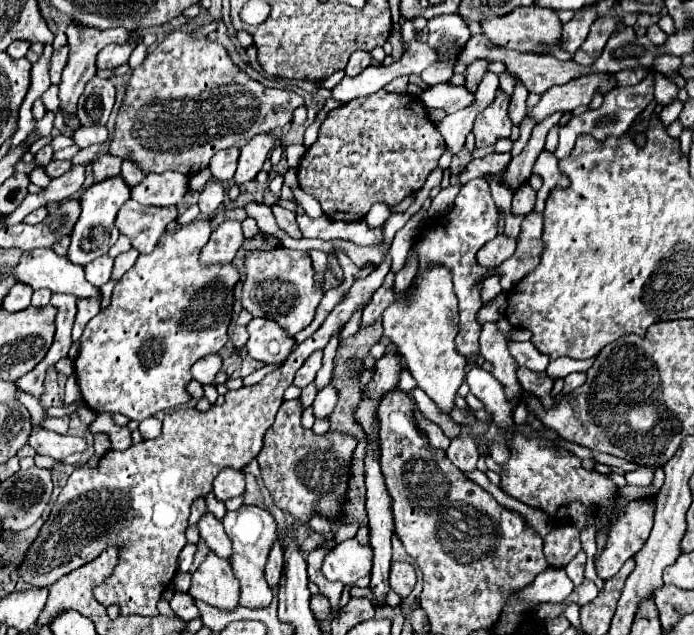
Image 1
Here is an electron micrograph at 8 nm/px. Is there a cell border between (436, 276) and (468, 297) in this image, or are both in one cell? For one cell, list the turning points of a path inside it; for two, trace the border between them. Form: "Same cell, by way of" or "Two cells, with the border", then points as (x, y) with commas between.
Two cells, with the border (418, 273), (426, 271), (430, 265), (436, 263), (442, 264), (442, 267), (448, 268), (448, 271), (452, 272), (454, 291), (458, 298), (460, 324)

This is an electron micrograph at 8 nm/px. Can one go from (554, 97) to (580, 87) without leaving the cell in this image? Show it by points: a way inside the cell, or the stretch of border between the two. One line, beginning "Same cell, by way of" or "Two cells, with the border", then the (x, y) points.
Same cell, by way of (567, 97)

